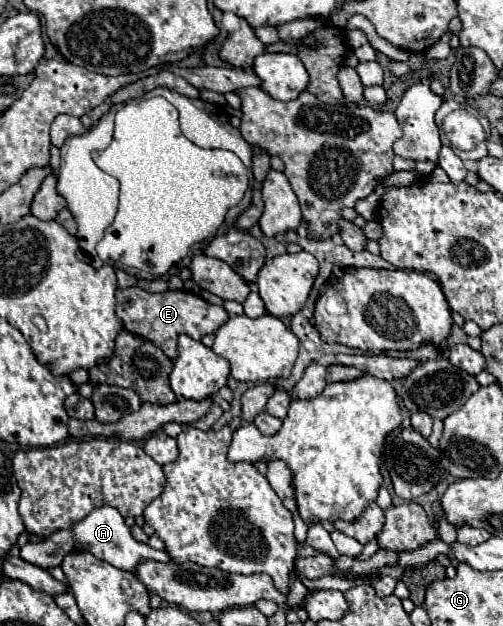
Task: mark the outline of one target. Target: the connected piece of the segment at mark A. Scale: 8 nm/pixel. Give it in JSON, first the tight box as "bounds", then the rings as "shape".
{"bounds":[21,507,169,571],"shape":[[[113,507],[93,509],[85,519],[73,523],[69,529],[55,531],[53,535],[45,537],[45,539],[29,541],[27,545],[21,547],[21,557],[27,563],[35,563],[37,567],[51,569],[51,567],[59,567],[63,563],[65,555],[81,553],[81,549],[93,553],[97,559],[103,559],[103,561],[107,561],[113,567],[123,569],[123,571],[135,571],[137,565],[147,561],[147,559],[155,559],[155,561],[163,561],[163,563],[169,561],[169,555],[165,551],[157,551],[157,549],[133,539],[133,535],[131,535],[129,527],[125,525],[121,513],[117,509],[113,509]]]}

